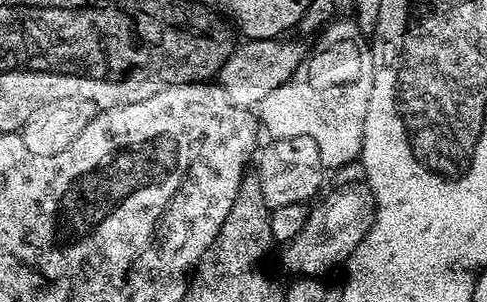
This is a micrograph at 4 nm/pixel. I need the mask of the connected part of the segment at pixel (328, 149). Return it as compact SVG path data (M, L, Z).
M337 22L324 28L323 36L329 44L314 55L312 52L287 82L259 104L260 126L269 130L270 140L286 139L289 135L311 137L319 145L319 157L326 169L360 160L363 121L367 121L371 85L375 85L370 40L356 26Z

